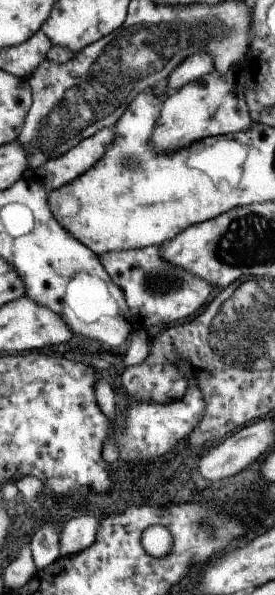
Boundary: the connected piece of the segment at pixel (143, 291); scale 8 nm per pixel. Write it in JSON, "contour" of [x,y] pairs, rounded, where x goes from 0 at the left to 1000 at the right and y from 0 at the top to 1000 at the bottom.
{"contour":[[[582,413],[396,422],[356,429],[356,439],[400,466],[400,472],[444,489],[476,543],[516,550],[560,550],[582,543],[607,546],[647,536],[702,533],[789,487],[756,472],[582,435]]]}

